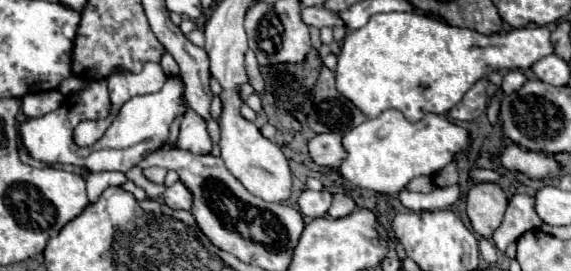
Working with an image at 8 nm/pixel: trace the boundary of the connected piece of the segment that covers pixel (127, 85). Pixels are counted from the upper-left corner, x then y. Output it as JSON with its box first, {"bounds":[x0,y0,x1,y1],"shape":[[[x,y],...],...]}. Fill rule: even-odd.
{"bounds":[107,63,165,111],"shape":[[[145,63],[141,73],[129,73],[127,69],[117,69],[117,73],[111,73],[107,81],[109,81],[111,111],[117,111],[117,107],[121,107],[133,95],[159,91],[165,83],[165,75],[159,63]]]}

